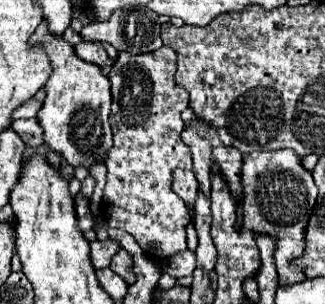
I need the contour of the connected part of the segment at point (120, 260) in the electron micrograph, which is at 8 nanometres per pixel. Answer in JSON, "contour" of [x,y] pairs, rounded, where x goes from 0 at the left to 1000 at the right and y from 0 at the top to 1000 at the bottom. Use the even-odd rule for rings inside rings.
{"contour":[[[366,819],[360,839],[348,839],[342,872],[335,872],[360,905],[372,905],[397,938],[415,924],[415,898],[409,898],[409,859],[403,839],[385,819]]]}

